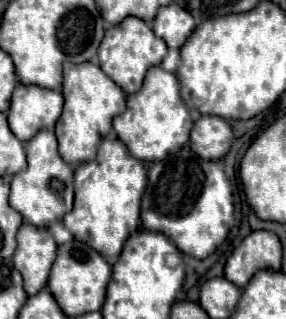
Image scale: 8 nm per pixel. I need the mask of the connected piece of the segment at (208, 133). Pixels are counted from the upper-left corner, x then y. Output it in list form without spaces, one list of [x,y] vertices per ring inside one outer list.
[[[201,116],[191,130],[191,150],[203,160],[223,158],[233,144],[231,126],[219,116]]]

